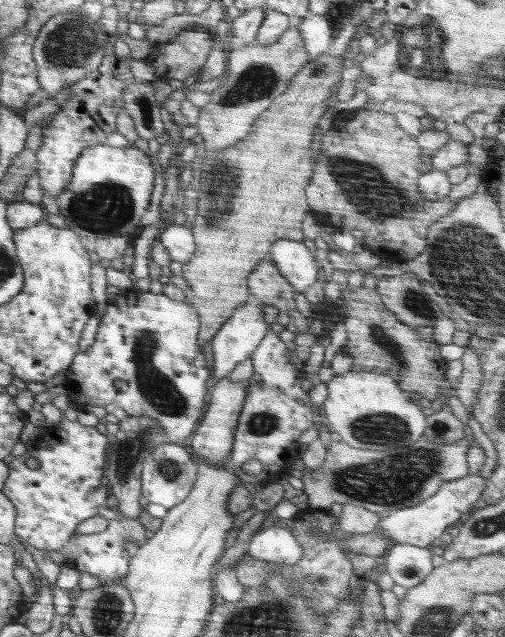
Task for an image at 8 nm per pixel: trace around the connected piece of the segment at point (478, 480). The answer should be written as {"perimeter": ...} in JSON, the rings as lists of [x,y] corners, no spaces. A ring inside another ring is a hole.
{"perimeter":[[[478,472],[472,476],[465,476],[463,479],[452,479],[449,481],[448,483],[444,483],[439,491],[436,492],[436,495],[430,499],[423,500],[422,503],[418,503],[414,507],[401,508],[383,516],[377,522],[376,530],[391,538],[395,543],[411,544],[412,546],[418,545],[420,548],[438,543],[438,538],[446,532],[445,530],[448,526],[454,525],[460,516],[468,512],[470,508],[480,505],[483,492],[487,488],[487,480],[480,477]]]}

